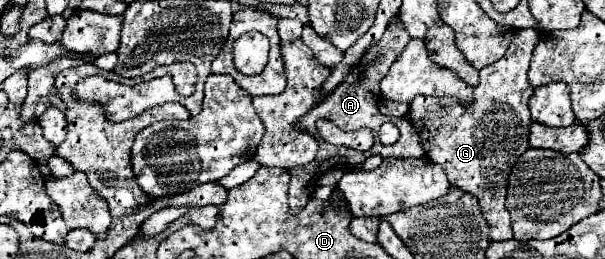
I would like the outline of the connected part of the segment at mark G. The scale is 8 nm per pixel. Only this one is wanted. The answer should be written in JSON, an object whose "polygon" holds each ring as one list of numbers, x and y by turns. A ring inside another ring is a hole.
{"polygon":[[519,30,505,56,479,70,479,84,473,88,473,102,463,106,449,96,415,96,411,102,411,124,417,128,425,154,443,168,451,186,471,192,491,226,491,240,511,240,511,220,505,208,505,190,511,164,529,148,531,116,527,100,533,86,527,82,529,60,539,32]]}

